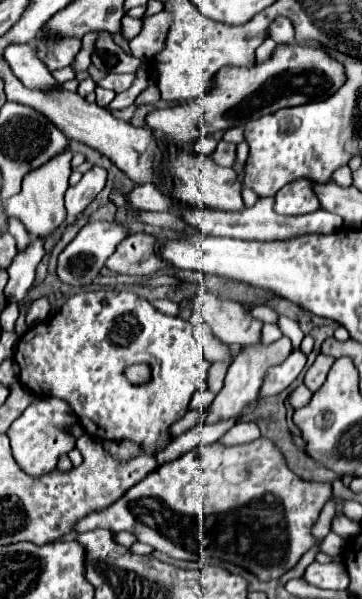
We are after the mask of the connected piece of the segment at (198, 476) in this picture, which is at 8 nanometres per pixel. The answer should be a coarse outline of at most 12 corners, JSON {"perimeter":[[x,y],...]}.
{"perimeter":[[261,436],[161,464],[79,534],[127,530],[261,581],[329,496]]}

